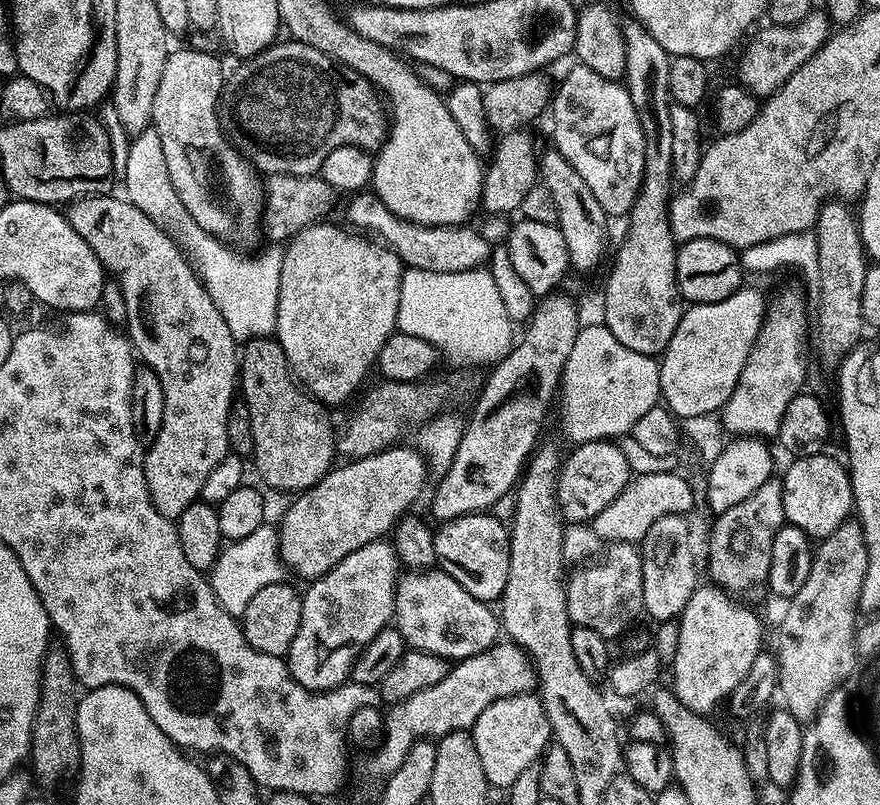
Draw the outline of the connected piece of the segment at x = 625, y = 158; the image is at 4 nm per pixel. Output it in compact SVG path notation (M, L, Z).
M577 63L575 67L570 69L565 74L564 81L561 84L557 83L554 88L550 105L550 117L552 116L552 140L556 143L553 144L555 151L560 152L562 158L566 158L566 162L570 162L570 166L574 166L574 170L578 170L578 174L582 174L582 182L586 182L586 186L590 186L590 194L594 194L594 199L604 211L605 217L627 217L634 206L634 198L640 193L640 183L644 173L644 135L642 134L642 126L638 126L638 110L634 110L634 102L630 102L628 89L621 81L602 78L602 74L594 74L594 70L590 70L581 63Z

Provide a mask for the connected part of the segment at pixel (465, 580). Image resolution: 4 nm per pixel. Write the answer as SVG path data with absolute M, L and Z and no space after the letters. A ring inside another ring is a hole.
M471 512L469 516L459 516L453 520L445 520L435 529L433 544L436 564L439 571L450 574L458 586L462 586L474 598L485 602L499 601L506 590L506 578L510 574L510 535L509 529L499 520L488 512Z

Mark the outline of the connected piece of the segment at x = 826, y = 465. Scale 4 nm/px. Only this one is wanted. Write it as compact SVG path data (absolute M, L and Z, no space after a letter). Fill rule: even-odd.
M829 454L801 456L791 461L792 465L782 475L782 506L785 521L810 538L823 538L834 534L844 520L854 512L852 478L843 463Z

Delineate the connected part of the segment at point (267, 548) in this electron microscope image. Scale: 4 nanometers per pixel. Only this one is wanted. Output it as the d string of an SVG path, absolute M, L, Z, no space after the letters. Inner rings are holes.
M261 526L250 538L231 541L221 547L216 565L210 570L210 583L218 602L228 612L243 614L250 606L250 598L262 590L262 586L279 584L285 579L286 569L280 559L280 537L275 527Z

